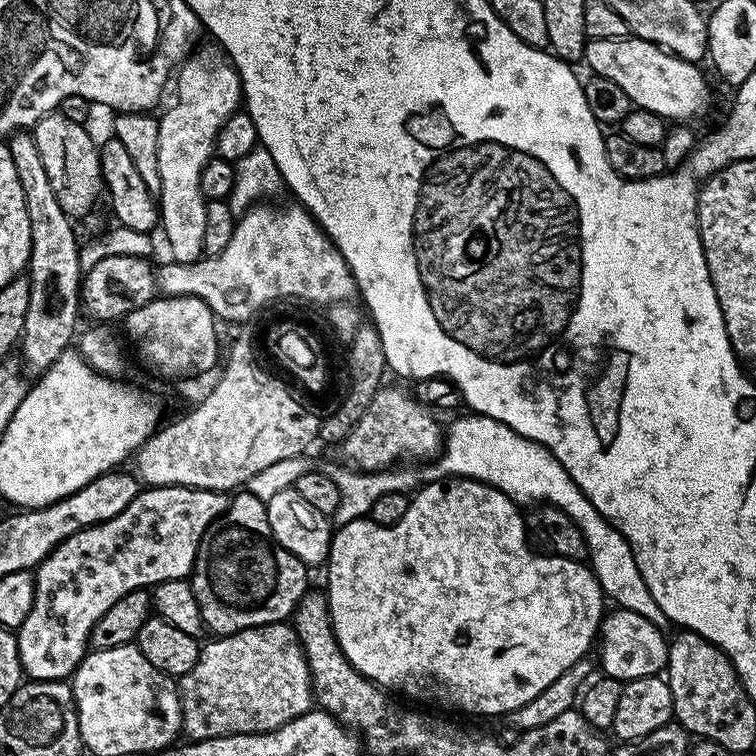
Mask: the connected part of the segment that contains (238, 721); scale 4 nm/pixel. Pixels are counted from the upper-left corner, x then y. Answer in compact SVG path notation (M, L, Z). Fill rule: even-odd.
M291 623L267 624L209 641L209 644L205 643L201 647L198 662L194 662L191 670L178 680L182 732L188 740L273 732L278 730L278 726L313 711L314 693L308 659L304 656L304 647Z

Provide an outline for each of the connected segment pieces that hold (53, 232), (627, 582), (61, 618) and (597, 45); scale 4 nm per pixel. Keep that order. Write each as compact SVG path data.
M31 131L14 132L7 137L6 143L10 158L14 158L14 170L18 170L18 182L22 182L32 243L26 269L30 282L30 306L26 306L24 335L18 352L21 352L19 355L23 367L29 373L32 371L33 374L39 374L46 371L63 352L69 351L71 344L68 343L71 340L73 343L78 332L76 319L82 316L82 244L76 241L76 232L72 229L73 217L65 214L62 206L58 206L58 198L54 198L54 189L50 187L50 178L46 178L46 166L42 166L42 157L38 154L38 146Z
M467 415L454 421L449 428L447 425L444 447L434 464L435 475L440 478L465 476L467 480L480 480L483 484L502 490L502 494L509 496L518 506L528 504L560 508L576 523L578 530L582 530L588 543L590 567L596 573L605 597L615 607L634 610L634 614L650 618L654 626L667 629L670 621L666 614L662 614L658 602L654 602L650 590L646 590L646 578L642 578L642 570L638 570L638 562L634 562L634 554L626 538L612 521L602 518L602 514L594 510L594 502L590 502L578 482L566 474L566 466L558 462L552 451L530 438L522 438L522 434L510 430L510 426L494 418Z
M148 486L137 494L134 498L134 502L130 502L130 506L126 506L126 510L122 510L122 514L118 514L114 518L110 518L101 524L90 526L86 530L78 530L78 534L70 534L70 538L66 538L62 541L59 546L53 550L41 564L36 565L34 569L36 578L34 582L34 606L30 606L30 614L26 614L26 622L22 622L22 626L16 632L16 645L20 651L20 667L23 675L32 682L38 680L67 681L90 651L92 631L98 622L98 618L102 618L102 614L106 614L106 610L110 610L110 606L114 606L114 602L118 602L118 598L122 598L126 594L130 594L139 588L148 588L149 586L155 586L167 580L182 580L191 577L192 568L196 565L196 555L198 554L200 539L203 538L204 531L224 513L224 509L228 507L228 501L229 497L227 495L211 492L205 488L153 488Z
M634 35L626 40L589 40L583 63L588 64L589 73L610 78L610 82L626 90L635 107L650 110L668 122L692 122L688 120L702 115L708 104L708 80L693 61L678 58L673 52L665 52L657 44L639 40Z

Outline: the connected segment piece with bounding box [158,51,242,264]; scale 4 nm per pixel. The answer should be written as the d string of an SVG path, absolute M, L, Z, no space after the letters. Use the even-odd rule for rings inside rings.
M219 51L216 52L204 52L200 56L200 60L189 59L179 69L174 80L176 101L158 116L160 121L158 126L158 174L162 174L162 190L158 194L160 224L162 232L164 228L165 238L168 239L168 248L172 251L171 259L178 264L192 264L204 256L202 237L206 235L206 201L200 185L202 170L207 166L208 161L213 159L218 130L222 130L226 120L237 112L242 104L240 76L231 63Z

